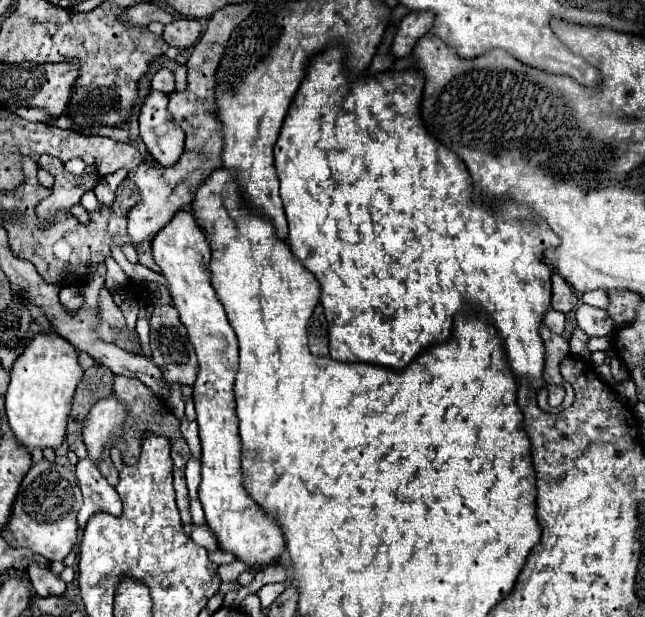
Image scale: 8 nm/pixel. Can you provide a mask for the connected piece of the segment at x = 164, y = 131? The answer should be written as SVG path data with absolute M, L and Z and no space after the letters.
M151 90L139 114L141 138L155 162L161 166L173 166L179 160L185 144L183 128L177 126L167 112L167 100L169 96L165 92Z

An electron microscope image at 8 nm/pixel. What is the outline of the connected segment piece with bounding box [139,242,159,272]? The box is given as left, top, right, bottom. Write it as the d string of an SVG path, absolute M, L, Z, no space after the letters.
M143 242L141 246L139 246L139 264L143 264L143 266L147 266L147 268L151 268L151 270L155 270L155 272L159 272L159 266L153 262L153 258L151 258L151 242Z

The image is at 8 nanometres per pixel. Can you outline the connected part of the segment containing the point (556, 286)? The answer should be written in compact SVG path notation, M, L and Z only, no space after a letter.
M553 272L551 280L553 280L551 308L553 308L553 310L559 310L559 312L569 312L569 310L573 310L575 304L577 304L577 296L575 296L575 292L571 290L571 286L569 286L557 272Z

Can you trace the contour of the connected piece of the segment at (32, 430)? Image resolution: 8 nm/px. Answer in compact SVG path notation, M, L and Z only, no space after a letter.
M37 334L31 340L31 344L25 348L25 352L15 360L9 374L11 374L11 382L5 394L5 410L7 410L9 426L13 430L15 440L27 450L35 450L35 448L57 450L65 440L65 426L67 426L67 418L69 418L71 404L73 404L73 392L83 376L83 370L77 362L77 350L61 336Z

